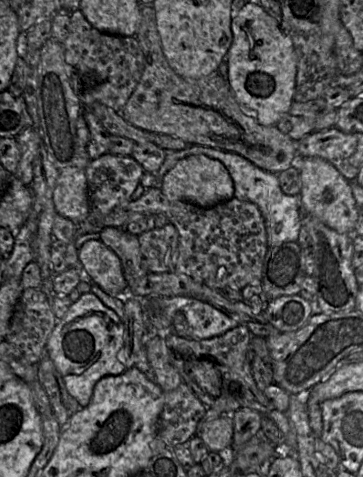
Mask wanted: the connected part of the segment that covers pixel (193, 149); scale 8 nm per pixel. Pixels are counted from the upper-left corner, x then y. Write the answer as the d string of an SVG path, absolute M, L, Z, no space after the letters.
M189 145L179 151L167 151L165 160L157 172L155 187L161 189L164 175L172 169L179 160L190 155L203 154L220 161L228 170L234 183L234 197L240 201L248 201L256 204L264 218L268 248L281 245L285 242L296 242L301 229L301 207L297 195L286 195L282 192L278 176L275 173L265 171L243 156L207 146Z

